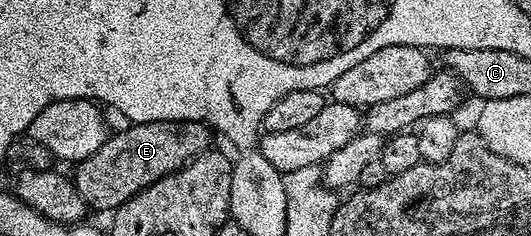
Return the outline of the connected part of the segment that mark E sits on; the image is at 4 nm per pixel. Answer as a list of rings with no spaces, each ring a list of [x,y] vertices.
[[[142,122],[129,123],[121,132],[113,131],[108,140],[90,158],[75,165],[74,183],[78,194],[89,209],[97,208],[105,214],[122,207],[134,194],[171,172],[184,168],[196,156],[213,147],[214,133],[207,124],[198,122]]]

